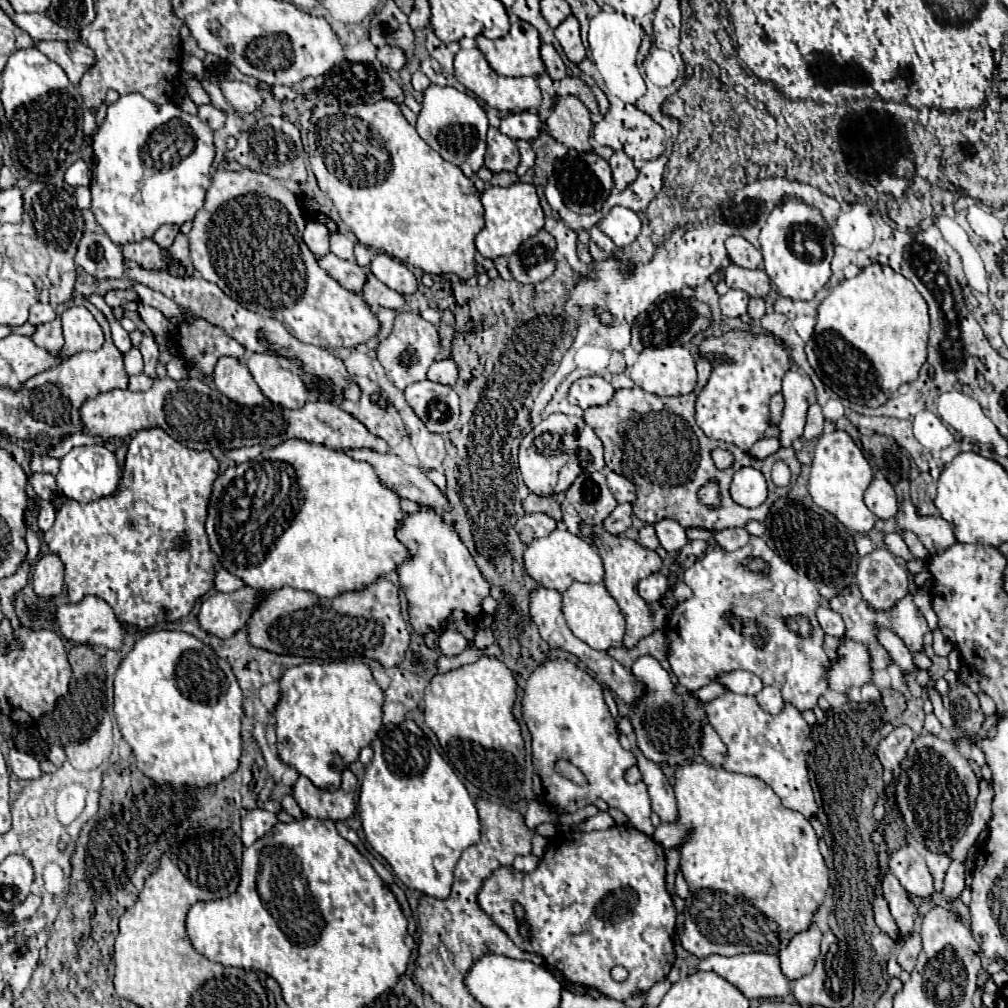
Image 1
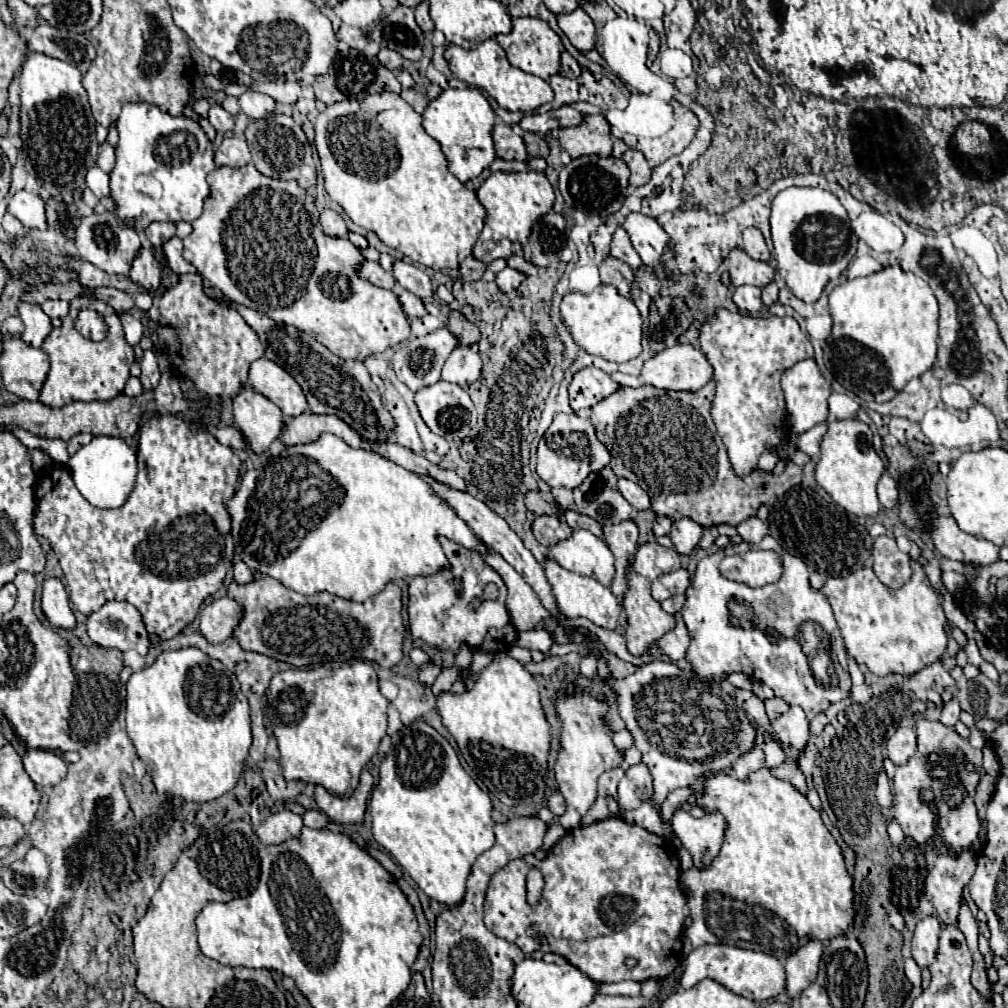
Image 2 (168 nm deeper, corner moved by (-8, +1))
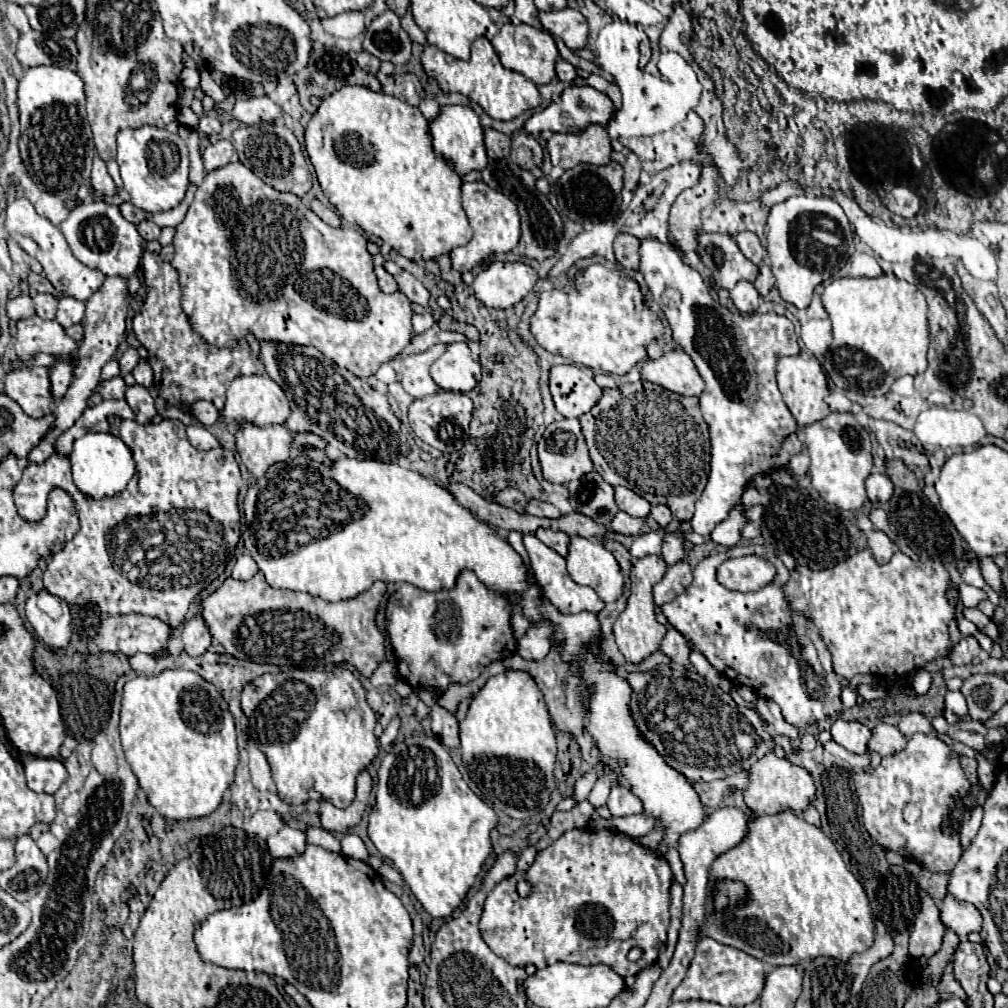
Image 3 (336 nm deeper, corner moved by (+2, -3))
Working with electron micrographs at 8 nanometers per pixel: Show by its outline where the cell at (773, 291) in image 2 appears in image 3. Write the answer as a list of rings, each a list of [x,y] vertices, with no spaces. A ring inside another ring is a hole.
[[[760,264],[760,274],[758,274],[756,282],[754,282],[754,288],[756,288],[762,296],[766,296],[766,294],[774,288],[774,282],[776,282],[776,280],[774,280],[770,268],[768,268],[766,264]]]

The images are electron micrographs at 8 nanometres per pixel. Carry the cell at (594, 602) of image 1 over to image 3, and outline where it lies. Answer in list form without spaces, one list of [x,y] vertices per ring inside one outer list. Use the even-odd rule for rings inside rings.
[[[526,534],[526,536],[524,536],[524,546],[526,546],[526,552],[528,552],[528,556],[530,556],[530,564],[532,564],[536,582],[542,586],[544,598],[546,598],[554,608],[558,608],[558,612],[562,612],[562,614],[580,614],[580,612],[598,614],[598,612],[604,608],[604,602],[600,600],[600,596],[598,596],[592,588],[580,586],[580,584],[576,584],[576,582],[570,578],[570,574],[566,572],[566,560],[564,560],[562,556],[558,556],[554,550],[550,550],[546,544],[542,544],[542,542],[540,542],[536,536],[532,536],[532,534]]]

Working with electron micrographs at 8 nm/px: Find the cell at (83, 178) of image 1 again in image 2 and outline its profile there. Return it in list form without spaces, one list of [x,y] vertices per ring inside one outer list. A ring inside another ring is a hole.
[[[98,166],[90,168],[86,174],[86,186],[96,194],[96,198],[108,198],[110,196],[110,176],[100,170]]]

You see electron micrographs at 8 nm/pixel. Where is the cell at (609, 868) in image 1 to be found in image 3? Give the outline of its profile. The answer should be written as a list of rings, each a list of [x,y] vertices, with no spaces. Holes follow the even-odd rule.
[[[606,828],[570,830],[546,850],[538,852],[534,864],[526,872],[514,872],[490,890],[480,918],[480,934],[494,954],[514,966],[534,964],[536,968],[544,968],[554,962],[582,966],[606,964],[622,978],[636,976],[640,970],[656,964],[660,950],[666,946],[666,932],[670,926],[670,886],[672,870],[668,862],[634,838]],[[518,880],[532,882],[534,888],[528,898],[518,896]],[[632,948],[644,952],[638,962],[626,960]]]

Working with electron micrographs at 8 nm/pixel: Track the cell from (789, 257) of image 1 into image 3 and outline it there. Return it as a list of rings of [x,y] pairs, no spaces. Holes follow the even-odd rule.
[[[822,194],[790,196],[788,200],[774,204],[766,222],[766,240],[776,288],[780,296],[796,308],[808,308],[814,288],[824,280],[824,270],[836,268],[844,254],[852,256],[854,252],[854,234],[846,214],[836,200]]]

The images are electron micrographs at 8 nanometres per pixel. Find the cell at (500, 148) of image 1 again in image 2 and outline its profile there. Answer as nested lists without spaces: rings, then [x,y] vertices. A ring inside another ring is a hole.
[[[496,124],[492,130],[496,156],[502,160],[526,160],[526,146],[522,136],[508,124]]]

